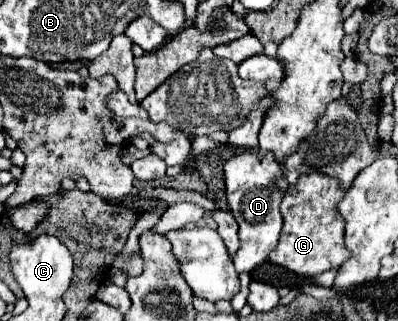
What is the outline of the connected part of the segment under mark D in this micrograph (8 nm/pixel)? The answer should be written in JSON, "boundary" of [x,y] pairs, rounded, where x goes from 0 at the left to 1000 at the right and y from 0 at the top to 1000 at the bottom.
{"boundary":[[[618,470],[588,483],[563,508],[563,564],[568,564],[568,614],[578,632],[578,657],[603,701],[603,776],[588,788],[583,813],[598,850],[628,850],[643,826],[668,813],[673,788],[693,769],[704,720],[709,720],[709,670],[704,632],[714,595],[693,576],[693,558],[709,551],[704,508],[688,502],[683,477],[648,489],[638,470]]]}

